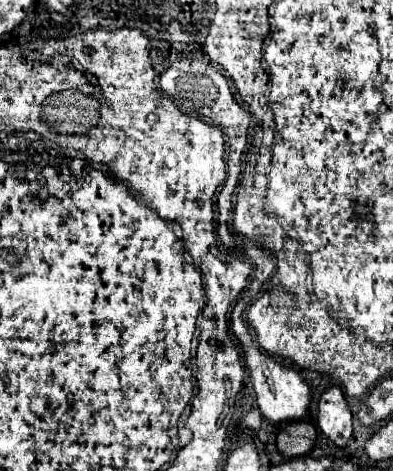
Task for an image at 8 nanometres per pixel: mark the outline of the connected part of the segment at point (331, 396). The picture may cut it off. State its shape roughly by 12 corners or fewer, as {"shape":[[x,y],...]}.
{"shape":[[339,386],[319,400],[317,424],[337,446],[351,438],[351,410]]}

